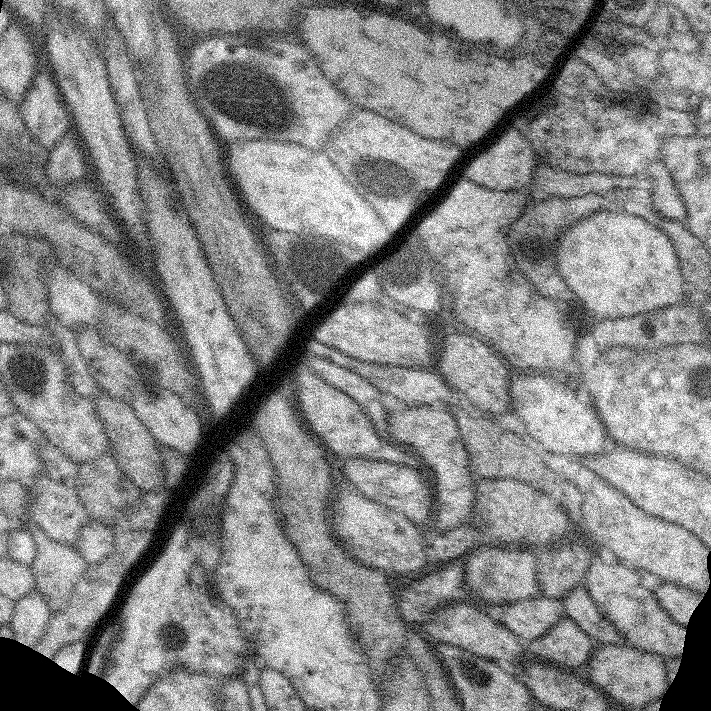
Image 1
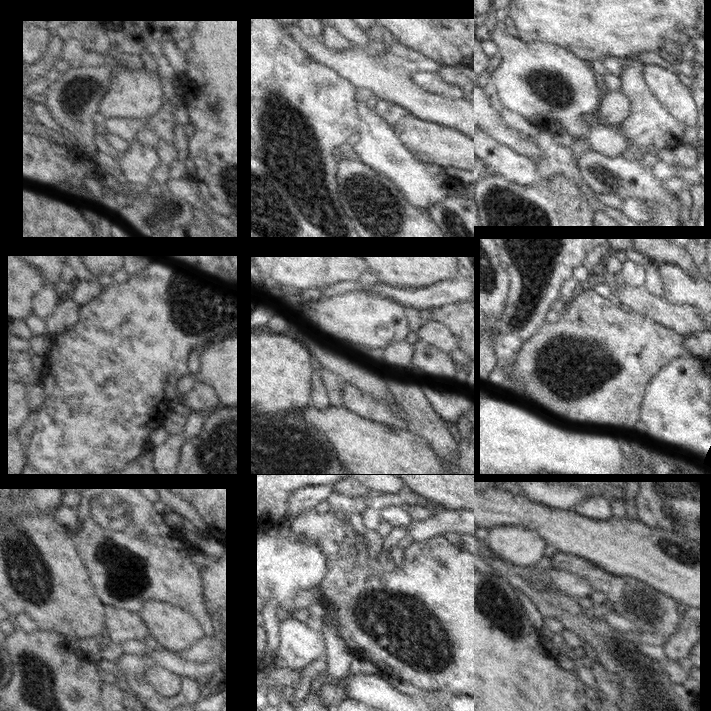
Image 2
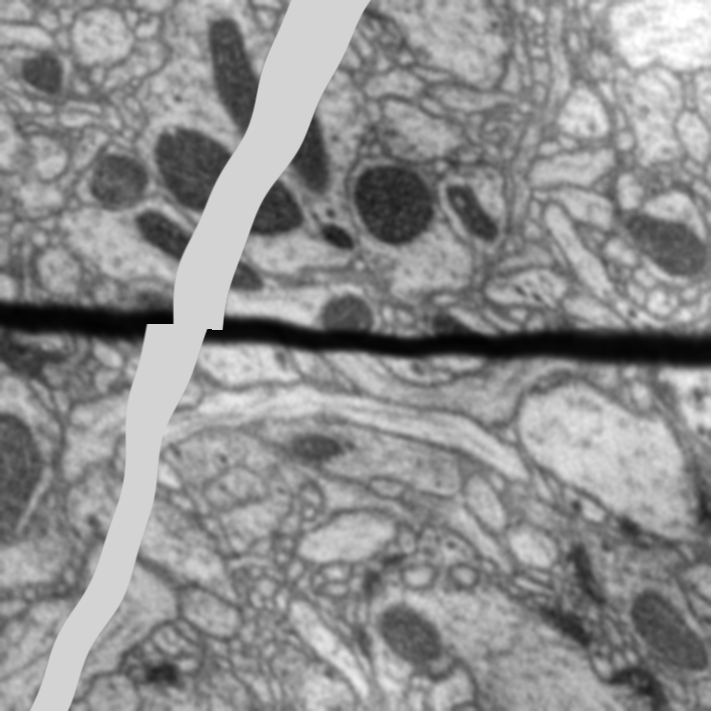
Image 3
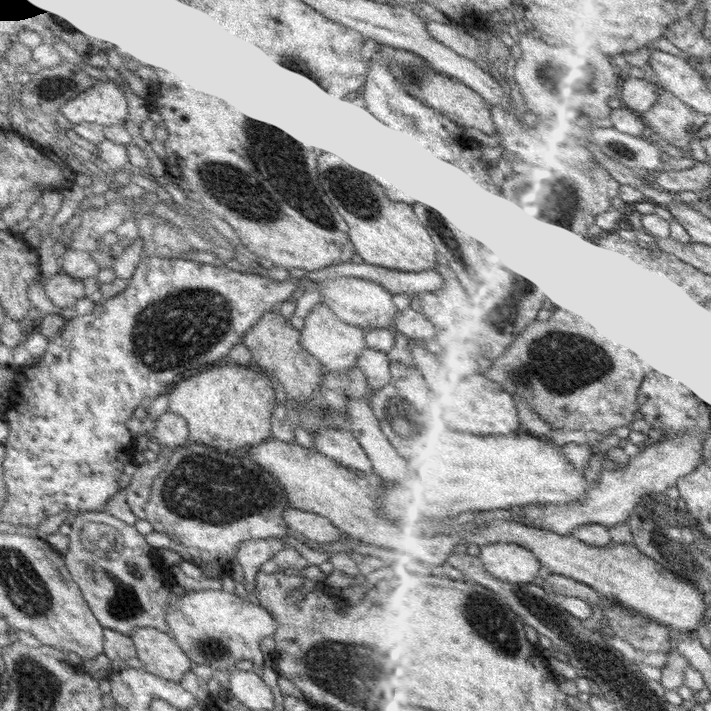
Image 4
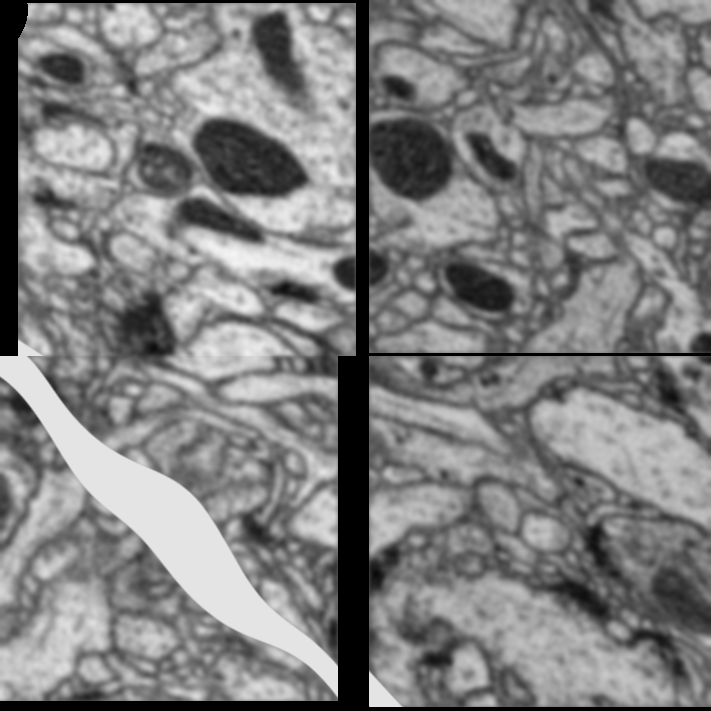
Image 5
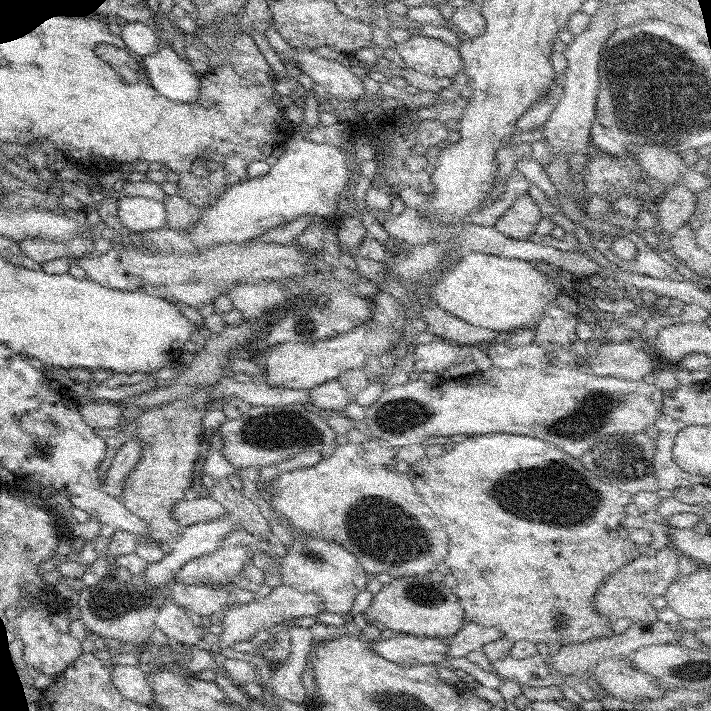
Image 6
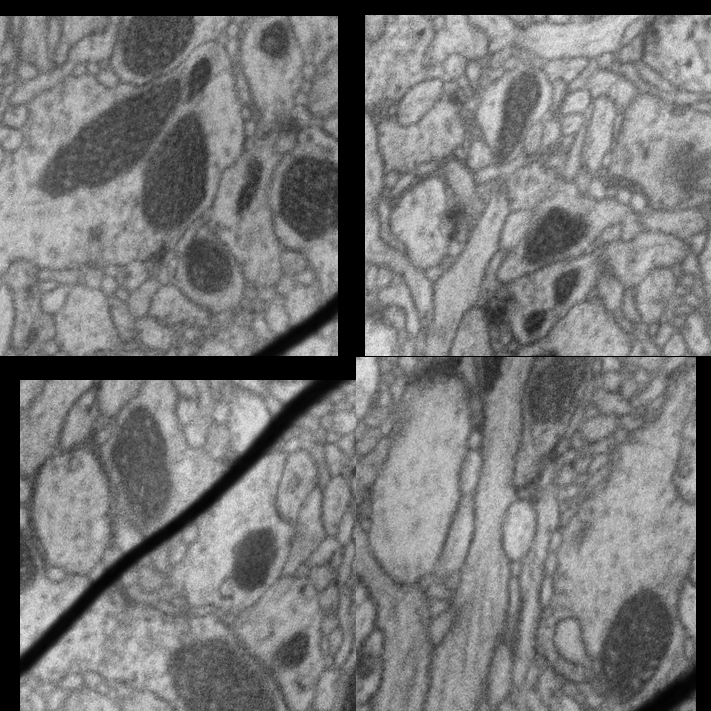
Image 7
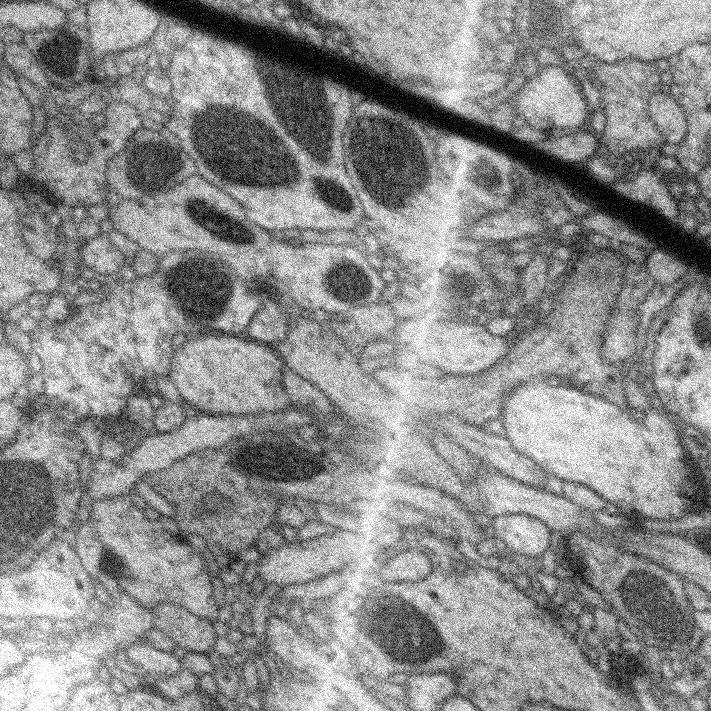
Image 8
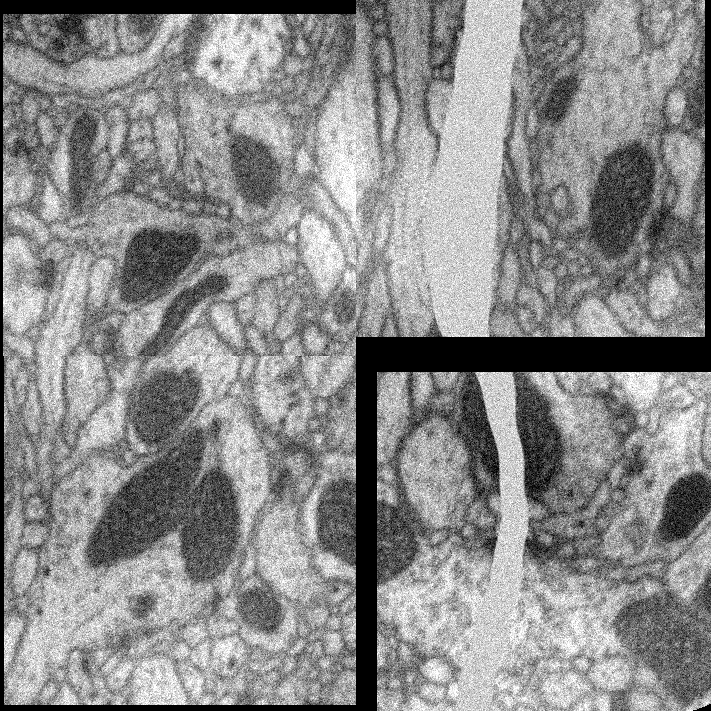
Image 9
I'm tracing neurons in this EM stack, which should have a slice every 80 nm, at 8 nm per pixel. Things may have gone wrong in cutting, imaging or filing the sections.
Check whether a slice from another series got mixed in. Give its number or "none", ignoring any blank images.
1

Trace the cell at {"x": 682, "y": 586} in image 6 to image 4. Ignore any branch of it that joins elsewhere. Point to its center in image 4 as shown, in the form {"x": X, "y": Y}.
{"x": 106, "y": 105}

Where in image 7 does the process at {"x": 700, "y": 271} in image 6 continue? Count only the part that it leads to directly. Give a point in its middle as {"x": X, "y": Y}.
{"x": 87, "y": 705}

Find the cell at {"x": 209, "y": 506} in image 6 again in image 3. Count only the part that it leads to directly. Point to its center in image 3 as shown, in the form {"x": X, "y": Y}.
{"x": 587, "y": 308}

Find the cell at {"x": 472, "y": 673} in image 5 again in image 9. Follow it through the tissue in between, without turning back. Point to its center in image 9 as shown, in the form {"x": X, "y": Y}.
{"x": 684, "y": 154}

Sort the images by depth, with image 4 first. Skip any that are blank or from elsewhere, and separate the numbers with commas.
4, 2, 9, 7, 8, 3, 5, 6

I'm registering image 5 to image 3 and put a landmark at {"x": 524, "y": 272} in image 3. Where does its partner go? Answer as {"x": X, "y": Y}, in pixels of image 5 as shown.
{"x": 541, "y": 217}

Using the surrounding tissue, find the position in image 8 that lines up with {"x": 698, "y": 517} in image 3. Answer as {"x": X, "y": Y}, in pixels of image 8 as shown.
{"x": 690, "y": 500}

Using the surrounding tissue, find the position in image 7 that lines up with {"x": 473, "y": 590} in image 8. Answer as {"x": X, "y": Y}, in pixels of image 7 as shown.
{"x": 582, "y": 573}

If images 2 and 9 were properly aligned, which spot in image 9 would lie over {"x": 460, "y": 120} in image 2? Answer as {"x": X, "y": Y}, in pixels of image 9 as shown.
{"x": 53, "y": 361}

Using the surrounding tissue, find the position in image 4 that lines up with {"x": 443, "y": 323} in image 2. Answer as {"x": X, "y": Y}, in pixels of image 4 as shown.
{"x": 425, "y": 313}

